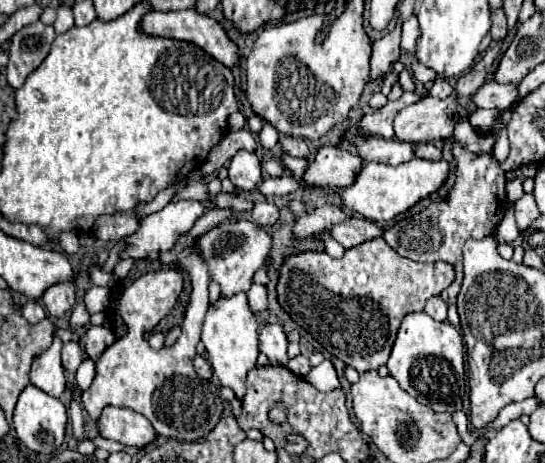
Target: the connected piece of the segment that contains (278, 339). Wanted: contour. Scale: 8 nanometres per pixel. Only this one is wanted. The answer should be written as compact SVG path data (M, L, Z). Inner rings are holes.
M267 323L259 331L259 351L269 357L271 365L287 363L287 335L279 323Z

